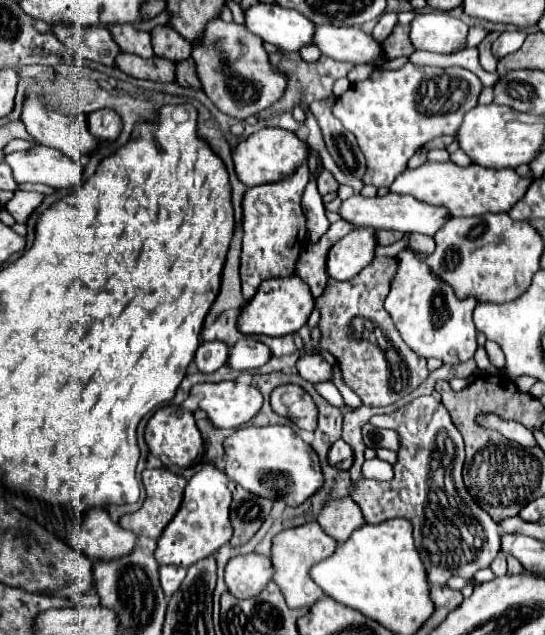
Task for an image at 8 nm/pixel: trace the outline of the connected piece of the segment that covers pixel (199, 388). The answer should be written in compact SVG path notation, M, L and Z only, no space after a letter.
M237 381L197 383L191 387L191 393L201 395L199 409L203 409L211 423L219 429L237 429L245 425L263 405L259 389Z

